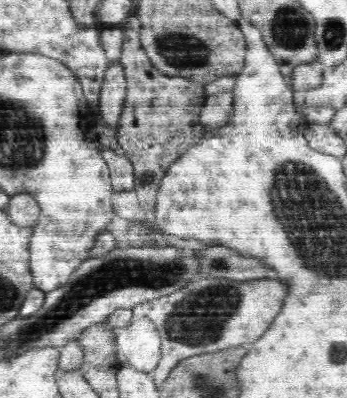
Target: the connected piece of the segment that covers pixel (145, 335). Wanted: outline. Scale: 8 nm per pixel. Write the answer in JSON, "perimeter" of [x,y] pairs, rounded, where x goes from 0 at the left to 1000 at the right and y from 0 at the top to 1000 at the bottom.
{"perimeter":[[[424,799],[337,827],[334,874],[360,887],[375,922],[421,937],[452,920],[467,884],[461,839]]]}

